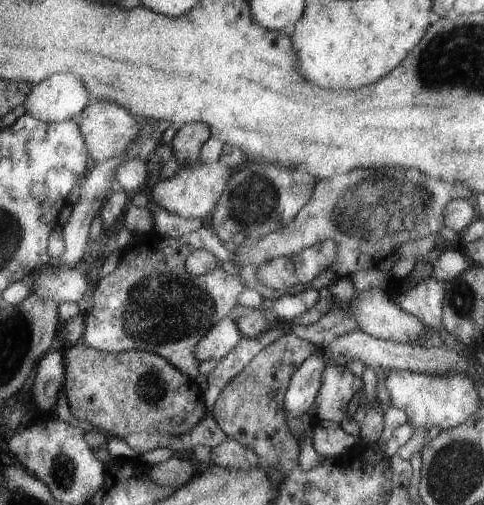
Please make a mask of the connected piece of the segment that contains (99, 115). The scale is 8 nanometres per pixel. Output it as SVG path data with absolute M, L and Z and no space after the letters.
M105 101L90 103L77 119L88 144L89 153L92 155L93 165L124 154L124 151L132 146L132 141L139 135L139 131L143 131L143 128L139 127L139 119L133 113L129 113L121 105Z

